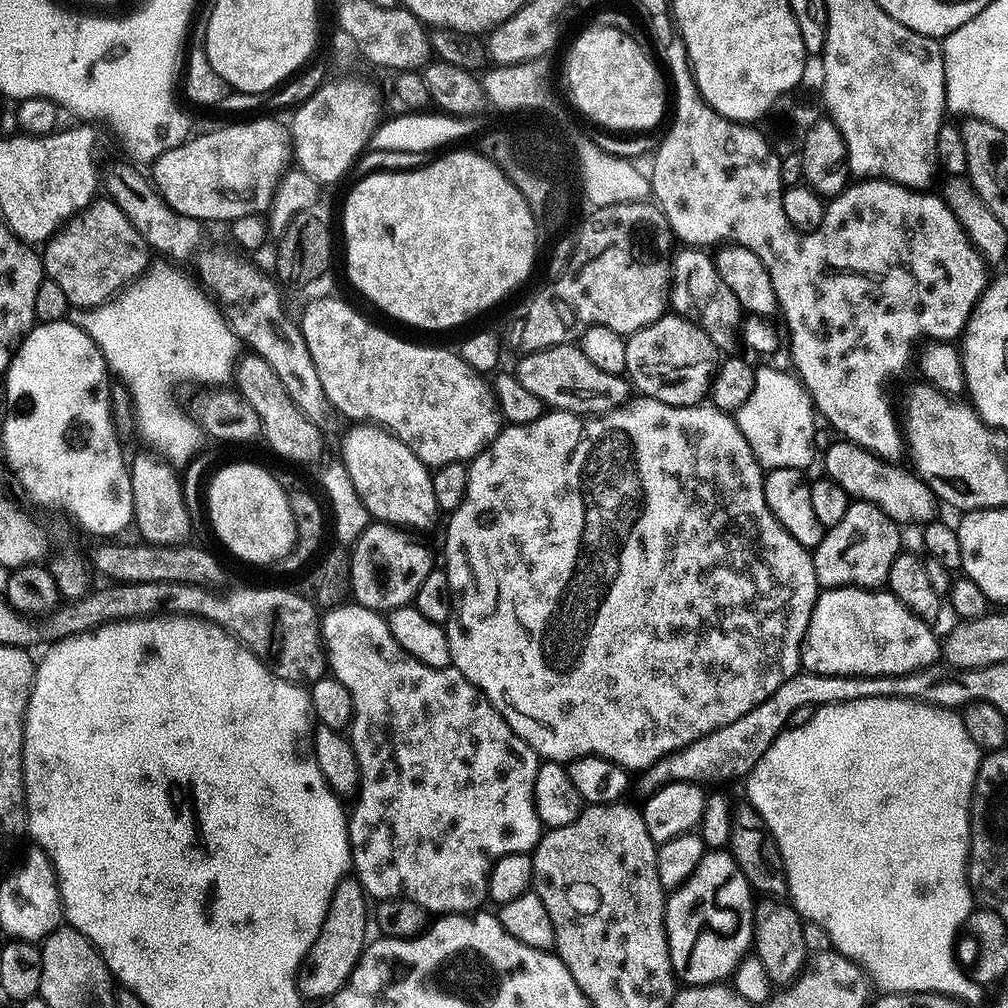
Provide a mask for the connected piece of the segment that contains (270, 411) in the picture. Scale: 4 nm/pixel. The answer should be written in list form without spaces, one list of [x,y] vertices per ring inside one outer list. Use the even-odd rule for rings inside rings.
[[[244,354],[235,362],[234,388],[246,402],[254,406],[254,411],[261,420],[262,440],[265,440],[284,460],[293,460],[296,464],[308,464],[319,458],[324,450],[325,437],[318,426],[294,406],[286,386],[278,382],[278,374],[270,370],[270,362],[255,354]]]

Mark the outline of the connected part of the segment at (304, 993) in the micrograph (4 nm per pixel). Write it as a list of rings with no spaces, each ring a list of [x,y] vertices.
[[[355,878],[340,880],[330,898],[322,930],[318,930],[318,938],[314,938],[296,977],[296,988],[305,1001],[323,1002],[347,982],[365,950],[368,928],[370,932],[370,900],[364,887]]]

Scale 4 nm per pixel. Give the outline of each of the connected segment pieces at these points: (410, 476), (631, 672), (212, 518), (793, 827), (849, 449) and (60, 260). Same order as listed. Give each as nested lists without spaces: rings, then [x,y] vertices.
[[[367,422],[352,426],[340,444],[339,459],[346,466],[346,474],[350,474],[350,482],[354,482],[354,490],[358,490],[358,498],[362,498],[373,521],[395,524],[401,530],[435,526],[441,510],[438,502],[434,502],[432,472],[388,429]]]
[[[636,398],[625,404],[623,408],[616,408],[615,411],[606,412],[603,416],[578,418],[574,412],[548,410],[529,424],[508,424],[501,427],[500,432],[489,442],[488,447],[472,457],[468,464],[466,498],[462,498],[462,506],[458,506],[447,517],[448,529],[444,532],[442,567],[448,573],[452,591],[452,616],[446,625],[452,659],[451,667],[457,668],[488,699],[488,702],[495,706],[498,714],[506,718],[510,730],[518,734],[518,738],[525,740],[536,751],[537,756],[548,762],[571,762],[577,760],[579,756],[600,756],[603,760],[611,760],[613,765],[625,770],[631,770],[631,768],[643,770],[662,757],[693,743],[700,736],[709,735],[712,731],[737,721],[744,714],[749,714],[750,710],[765,702],[784,682],[801,671],[800,648],[804,645],[804,635],[818,595],[812,552],[802,547],[774,518],[770,506],[766,506],[765,475],[765,469],[760,467],[754,450],[750,450],[750,442],[746,442],[735,419],[729,413],[704,402],[690,406],[670,406],[666,402]]]
[[[228,464],[213,474],[208,484],[208,520],[217,538],[248,564],[275,565],[296,545],[296,527],[290,514],[288,492],[266,469],[256,464]]]
[[[870,697],[841,704],[826,704],[817,707],[811,714],[813,716],[805,724],[797,728],[788,726],[778,733],[746,777],[748,800],[764,819],[763,827],[769,837],[775,840],[776,849],[784,863],[791,907],[805,921],[822,926],[830,936],[832,948],[859,964],[875,987],[876,984],[880,987],[881,993],[941,992],[943,996],[953,997],[965,1005],[978,1003],[985,989],[961,967],[955,949],[957,939],[974,911],[974,889],[968,885],[968,841],[972,839],[972,787],[982,759],[982,750],[974,738],[970,738],[963,715],[951,708],[902,697]]]
[[[840,438],[837,441],[837,444],[830,445],[824,452],[823,475],[827,479],[833,480],[842,490],[846,490],[846,494],[853,501],[865,500],[868,504],[878,506],[890,519],[895,520],[897,525],[900,526],[905,526],[904,524],[910,523],[911,520],[927,522],[937,515],[937,498],[918,475],[898,468],[900,466],[897,463],[883,460],[880,456],[875,456],[872,452],[866,451],[865,448],[860,448],[857,444],[851,444],[849,440]]]
[[[98,198],[43,245],[42,259],[45,277],[58,282],[72,308],[96,308],[148,271],[150,249],[112,199]]]

